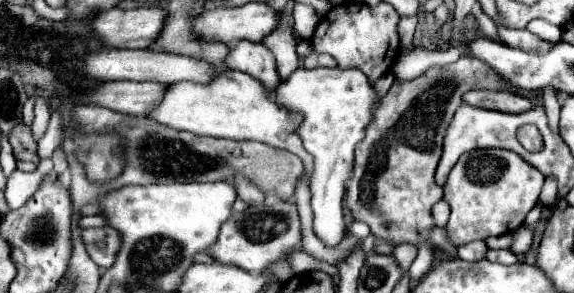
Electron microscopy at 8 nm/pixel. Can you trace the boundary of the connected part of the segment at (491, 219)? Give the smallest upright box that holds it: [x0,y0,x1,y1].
[443,149,543,245]

